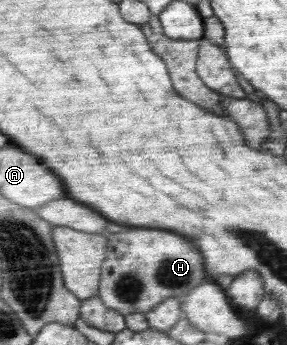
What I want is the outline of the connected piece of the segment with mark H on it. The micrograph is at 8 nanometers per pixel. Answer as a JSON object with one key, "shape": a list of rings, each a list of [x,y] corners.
{"shape":[[[151,228],[111,230],[107,236],[106,255],[101,265],[98,297],[105,306],[123,316],[146,313],[168,298],[184,298],[190,290],[205,283],[205,266],[199,250],[185,238]]]}

